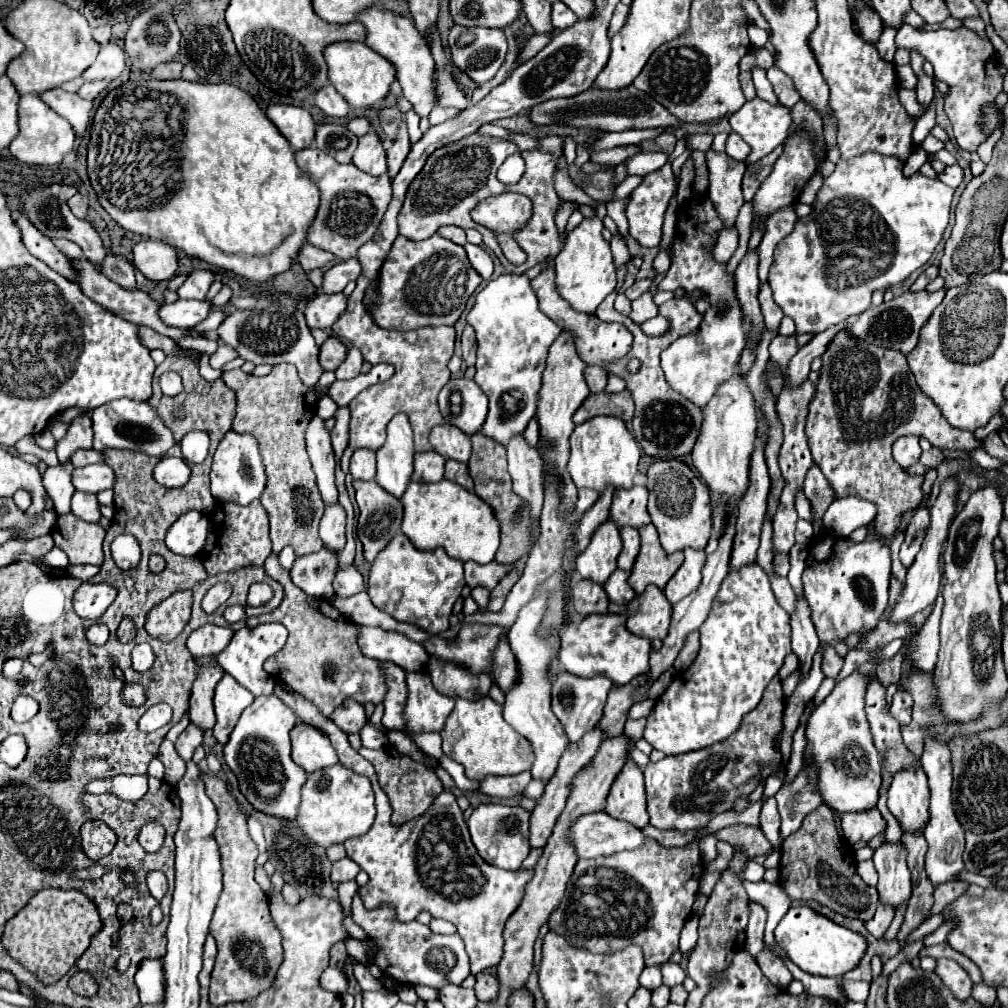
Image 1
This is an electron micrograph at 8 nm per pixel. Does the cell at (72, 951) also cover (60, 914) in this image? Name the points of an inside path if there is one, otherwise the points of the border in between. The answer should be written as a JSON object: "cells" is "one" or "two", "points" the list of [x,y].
{"cells":"one","points":[[71,950]]}

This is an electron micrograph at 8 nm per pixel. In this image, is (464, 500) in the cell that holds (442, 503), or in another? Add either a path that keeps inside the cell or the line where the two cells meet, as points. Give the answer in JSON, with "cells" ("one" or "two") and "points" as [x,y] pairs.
{"cells":"one","points":[[454,505]]}

